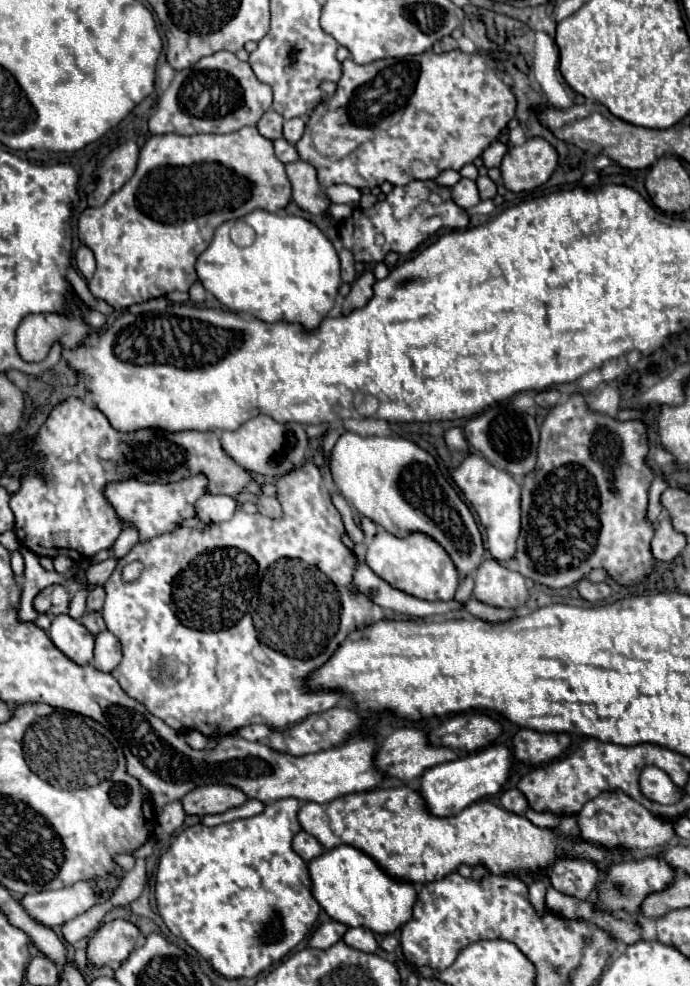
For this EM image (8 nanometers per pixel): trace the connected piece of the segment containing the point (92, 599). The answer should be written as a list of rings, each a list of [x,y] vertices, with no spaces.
[[[93,586],[89,590],[89,596],[87,596],[87,610],[101,610],[103,608],[103,600],[105,600],[105,590],[103,586]]]

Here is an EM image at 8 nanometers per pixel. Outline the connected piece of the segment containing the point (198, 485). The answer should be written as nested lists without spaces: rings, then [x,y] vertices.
[[[199,474],[175,484],[143,484],[139,480],[125,480],[117,484],[109,484],[105,488],[105,496],[115,506],[117,514],[127,524],[139,530],[141,542],[145,542],[159,534],[173,532],[179,526],[179,522],[187,518],[195,518],[195,502],[199,496],[205,494],[205,488],[207,488],[207,478]]]

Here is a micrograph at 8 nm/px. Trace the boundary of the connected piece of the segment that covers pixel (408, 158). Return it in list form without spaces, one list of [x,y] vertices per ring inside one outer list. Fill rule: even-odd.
[[[427,50],[423,54],[417,54],[417,56],[405,56],[401,60],[397,58],[389,58],[389,60],[375,60],[371,64],[355,64],[351,58],[347,58],[343,62],[343,76],[341,80],[337,82],[337,92],[333,96],[327,96],[315,110],[313,114],[309,116],[307,120],[307,126],[305,126],[305,134],[303,138],[295,144],[301,160],[309,162],[315,166],[317,170],[317,178],[319,178],[319,184],[323,188],[327,186],[333,186],[333,184],[349,184],[349,186],[355,186],[359,190],[363,188],[375,188],[375,186],[381,186],[385,180],[391,182],[393,186],[405,186],[407,182],[411,180],[433,180],[437,178],[443,170],[461,170],[465,164],[473,162],[477,156],[481,156],[481,152],[499,136],[499,132],[509,124],[509,120],[515,116],[515,108],[517,108],[517,100],[515,100],[515,94],[513,90],[497,76],[497,68],[495,66],[489,66],[487,60],[493,60],[493,62],[503,62],[507,60],[507,54],[505,52],[475,52],[475,54],[465,54],[461,50],[451,50],[451,52],[445,52],[445,54],[435,54],[433,50]],[[379,170],[385,170],[383,174],[379,174]]]

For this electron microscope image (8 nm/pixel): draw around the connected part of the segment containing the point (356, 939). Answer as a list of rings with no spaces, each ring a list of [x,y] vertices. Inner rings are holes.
[[[349,928],[347,934],[343,936],[343,940],[363,952],[375,952],[377,950],[377,940],[375,934],[369,928]]]

